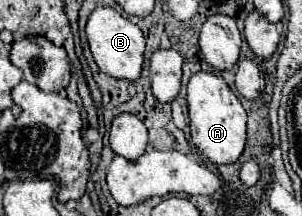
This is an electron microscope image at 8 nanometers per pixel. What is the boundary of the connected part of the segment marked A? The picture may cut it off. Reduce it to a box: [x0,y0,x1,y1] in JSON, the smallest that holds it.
[188,72,246,164]

